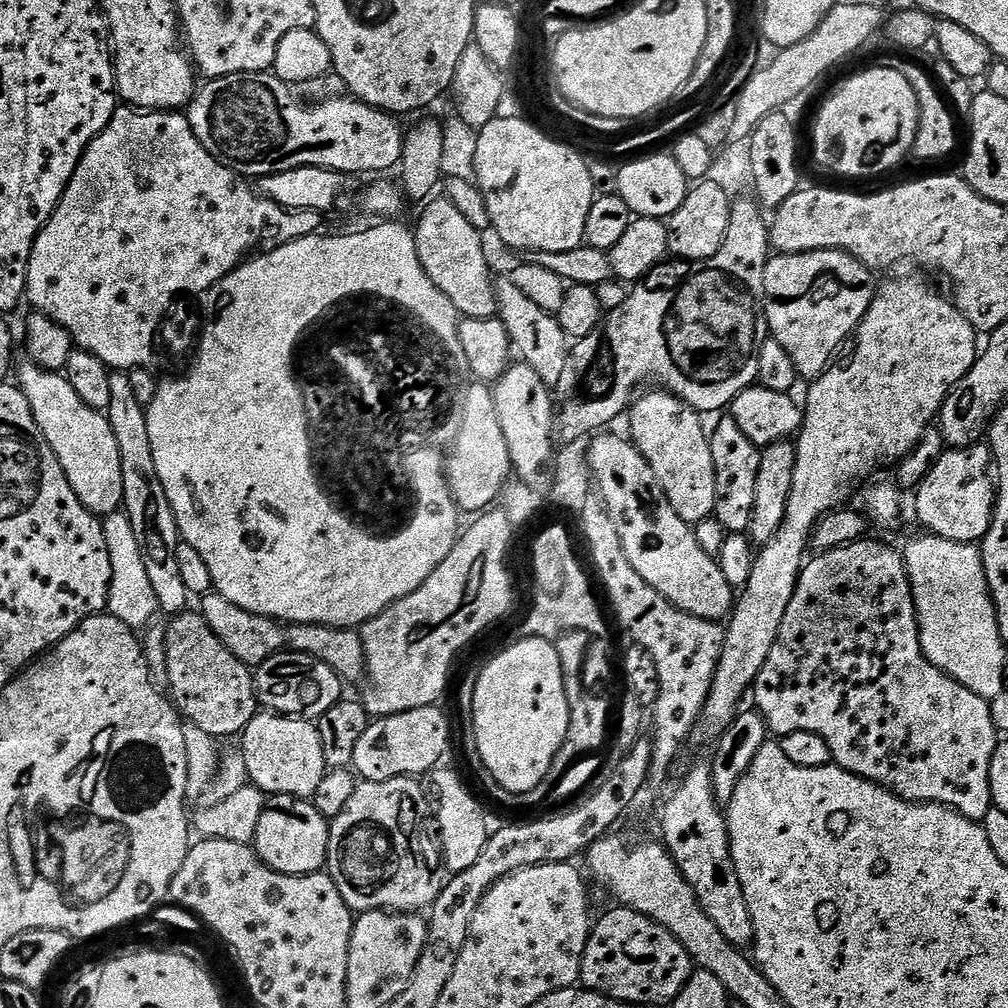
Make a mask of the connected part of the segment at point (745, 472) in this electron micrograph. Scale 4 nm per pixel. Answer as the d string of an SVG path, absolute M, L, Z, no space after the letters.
M720 418L716 429L710 432L710 454L714 458L716 479L716 510L714 518L722 522L727 532L747 533L750 518L754 518L754 493L758 482L758 466L761 449L742 432L738 422L731 418Z

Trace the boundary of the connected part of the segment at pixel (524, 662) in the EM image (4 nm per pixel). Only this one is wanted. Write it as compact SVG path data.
M525 635L524 640L509 646L500 652L480 672L476 680L476 689L472 692L472 731L476 734L478 754L494 778L506 790L514 793L526 793L534 790L547 776L555 756L566 742L570 730L570 704L567 702L566 686L563 682L562 662L558 650L551 640L540 636Z

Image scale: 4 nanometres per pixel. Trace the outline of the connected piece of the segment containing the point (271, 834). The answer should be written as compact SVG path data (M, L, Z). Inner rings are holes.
M273 796L267 801L258 822L254 847L260 860L275 872L305 876L327 865L330 821L313 806L311 799L299 796Z

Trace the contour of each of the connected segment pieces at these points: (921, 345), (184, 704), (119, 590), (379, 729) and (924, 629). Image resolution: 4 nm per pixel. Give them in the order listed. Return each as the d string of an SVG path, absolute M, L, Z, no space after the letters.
M900 276L897 280L888 280L879 285L876 290L876 297L872 299L870 310L866 310L866 314L862 318L862 322L856 328L854 333L854 344L856 340L856 349L852 352L852 357L845 364L839 362L833 363L825 370L818 379L811 381L808 392L808 401L803 401L802 411L804 414L804 423L800 426L800 431L795 437L796 445L796 465L794 466L794 486L790 490L790 502L786 506L786 518L782 522L782 526L778 526L778 534L774 534L774 538L766 545L763 545L756 553L756 561L754 562L754 570L750 574L750 582L742 591L735 597L732 615L726 624L724 634L724 649L720 652L720 661L716 667L716 673L712 675L712 689L706 698L706 706L702 717L703 727L717 728L723 730L731 724L736 713L741 711L744 700L744 695L749 695L750 689L755 685L758 674L762 670L762 666L766 666L766 658L770 658L770 650L774 646L774 638L778 638L778 630L782 630L782 618L786 614L786 609L790 606L790 598L794 598L794 590L796 583L800 577L800 570L806 563L806 555L810 548L812 531L815 530L818 521L827 515L828 512L834 512L837 508L847 505L848 487L855 480L864 480L879 464L892 464L904 460L911 454L912 451L919 445L923 435L926 434L929 428L937 423L940 415L940 408L946 402L946 398L954 390L954 386L958 382L962 382L962 378L966 378L966 374L974 366L978 355L978 344L976 348L976 339L978 333L972 323L965 318L964 315L957 310L955 303L947 295L939 296L930 285L924 280L919 280L916 276Z
M189 610L171 617L167 629L168 688L176 711L187 723L198 726L198 730L206 730L206 734L239 737L258 711L253 669L222 646L199 611Z
M122 510L103 517L102 523L106 534L106 550L110 550L110 594L107 615L118 618L118 622L122 622L128 628L143 630L157 619L160 607L158 597L154 594L154 586L150 582L150 574L142 562L138 538L134 538L134 525Z
M431 704L418 710L406 710L393 716L382 716L373 719L368 725L366 734L358 738L358 746L354 749L351 767L361 781L386 782L390 778L423 777L441 763L444 755L449 755L450 741L454 736L454 728L450 716Z
M920 534L903 549L908 577L913 586L924 584L924 592L932 600L916 601L916 621L920 624L920 641L926 658L947 676L952 676L962 686L974 690L974 694L992 701L998 694L1006 691L1002 682L1002 666L1006 663L1004 648L1006 642L1000 636L996 617L996 607L992 595L988 593L988 579L984 569L984 553L976 546L949 546L948 540L941 536Z

